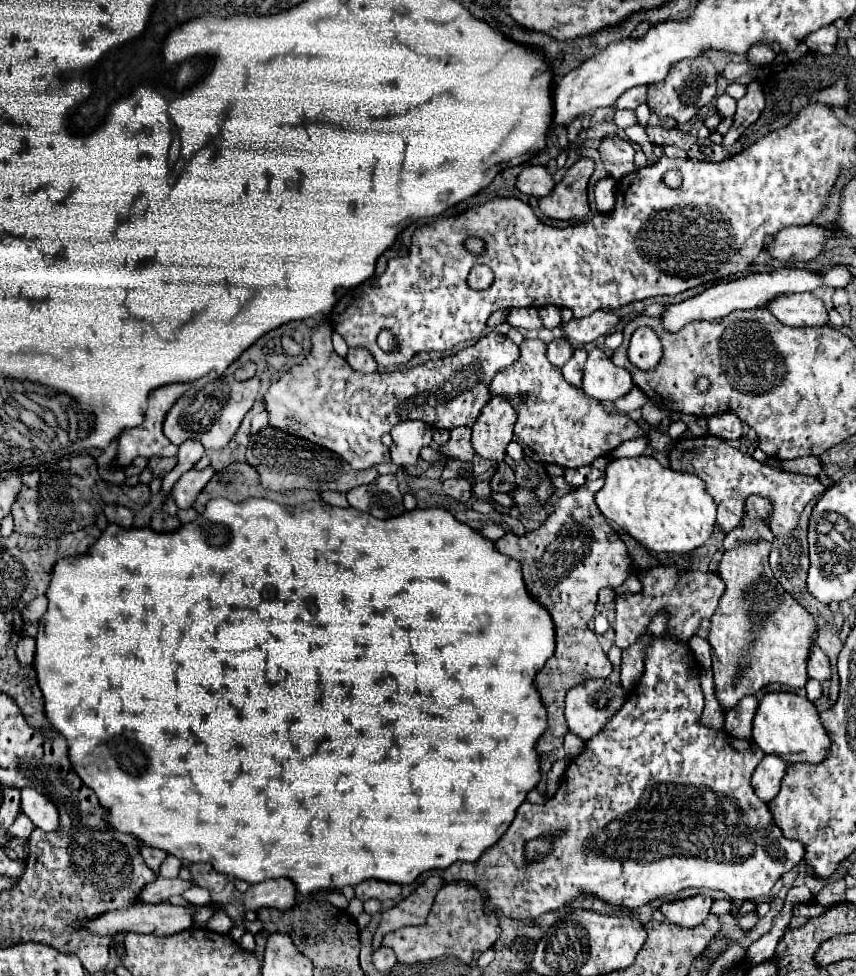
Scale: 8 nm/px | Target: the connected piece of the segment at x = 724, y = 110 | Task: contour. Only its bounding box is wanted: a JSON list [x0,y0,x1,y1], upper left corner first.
[715,93,737,117]

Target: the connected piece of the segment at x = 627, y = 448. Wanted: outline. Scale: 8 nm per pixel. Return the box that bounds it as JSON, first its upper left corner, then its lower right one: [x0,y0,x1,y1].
[611,437,647,459]

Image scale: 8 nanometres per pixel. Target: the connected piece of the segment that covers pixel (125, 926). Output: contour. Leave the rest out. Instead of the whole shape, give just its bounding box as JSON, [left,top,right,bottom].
[89,903,193,935]

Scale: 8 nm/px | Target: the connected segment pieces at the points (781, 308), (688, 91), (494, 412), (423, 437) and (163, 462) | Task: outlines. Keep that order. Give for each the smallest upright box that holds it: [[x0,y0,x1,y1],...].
[[767,293,829,327],[649,57,717,125],[473,395,517,461],[391,421,433,465],[149,457,177,477]]

